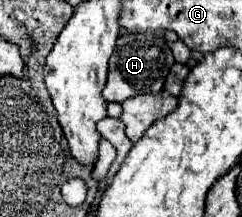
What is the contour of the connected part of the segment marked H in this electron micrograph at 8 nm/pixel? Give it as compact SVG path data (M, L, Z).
M129 32L117 38L115 52L109 60L109 78L103 90L103 98L107 102L125 102L137 94L161 92L165 78L175 64L171 48L157 32Z

